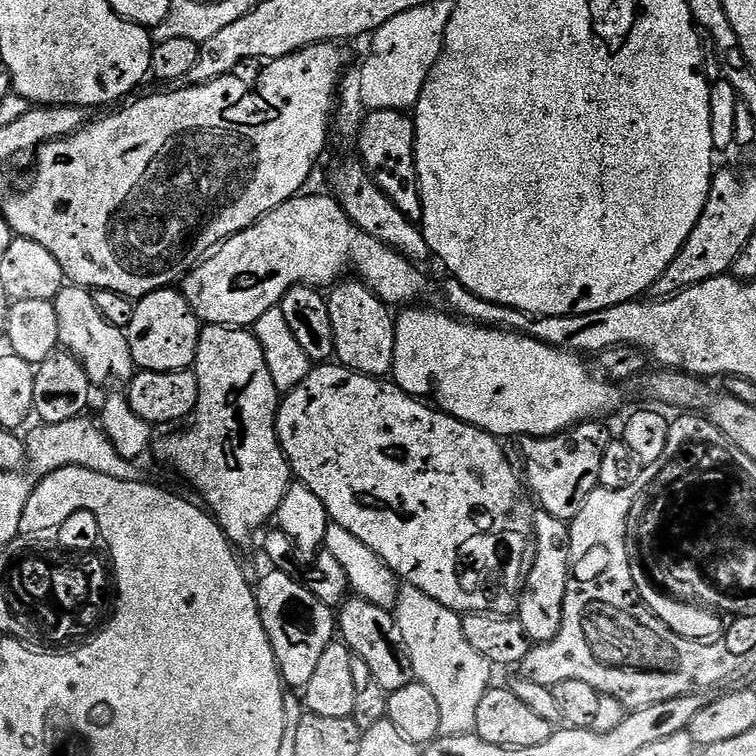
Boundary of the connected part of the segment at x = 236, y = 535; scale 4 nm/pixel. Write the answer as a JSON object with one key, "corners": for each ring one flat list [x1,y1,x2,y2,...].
{"corners":[[221,324,201,327,194,371,198,382,198,402,191,421,192,428,162,437,160,456,196,487,201,496,199,499,225,536,233,545,239,546,246,543,267,520,269,523,275,517,278,506,282,506,282,498,286,498,286,490,294,482,292,467,284,457,276,433,276,414,280,411,282,394,274,386,270,366,266,366,266,354,262,354,262,346,252,330,224,328]]}

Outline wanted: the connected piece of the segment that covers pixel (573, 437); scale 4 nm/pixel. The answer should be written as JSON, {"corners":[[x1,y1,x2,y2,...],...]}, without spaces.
{"corners":[[585,422,569,428,567,432,559,432,556,436,518,436,507,445,506,451,512,469,522,478,527,491,540,503,543,511,549,512,554,518,570,522,586,506,586,498,590,498,593,490,600,487,602,474,602,454,606,454,606,446,614,439,613,433,608,433,604,422]]}

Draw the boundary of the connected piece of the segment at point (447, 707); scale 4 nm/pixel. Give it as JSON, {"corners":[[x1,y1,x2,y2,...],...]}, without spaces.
{"corners":[[405,583,396,599,394,615,398,630,402,630,402,642,410,654,415,683,427,686,438,701,440,735,475,733,478,705,494,684,494,665,470,646,461,613,442,606,442,602,434,602,434,598,422,594,418,586]]}

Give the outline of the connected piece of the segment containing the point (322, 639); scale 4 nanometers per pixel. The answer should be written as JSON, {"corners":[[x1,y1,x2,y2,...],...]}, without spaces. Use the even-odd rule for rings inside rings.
{"corners":[[268,570,268,573,265,574,264,577,261,578,260,581,255,581,254,584,254,591,256,594,256,605,258,606,258,610,260,611,260,617,262,618,262,626,266,630,266,634,270,638,270,646,274,650,274,658,276,659,276,665,280,667,280,678,284,681,285,685,289,689,296,688,296,690,302,690,305,686,308,685,310,682,310,677,314,675,314,670,318,667,318,662,322,658,323,652,326,650,326,646,330,646,338,636,338,620,337,617,334,615,333,609,328,608,323,604,319,598,313,594,307,586,302,583,299,579,295,580,295,575,282,572,279,570]]}

